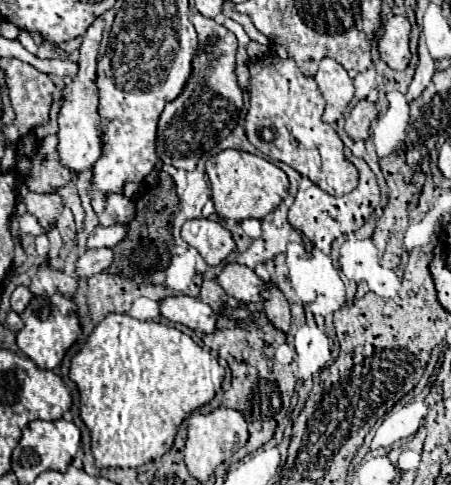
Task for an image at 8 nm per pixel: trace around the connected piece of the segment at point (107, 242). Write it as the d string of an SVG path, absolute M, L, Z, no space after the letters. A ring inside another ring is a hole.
M96 226L96 230L88 236L86 248L88 250L98 250L98 248L114 248L122 238L126 236L126 226Z

